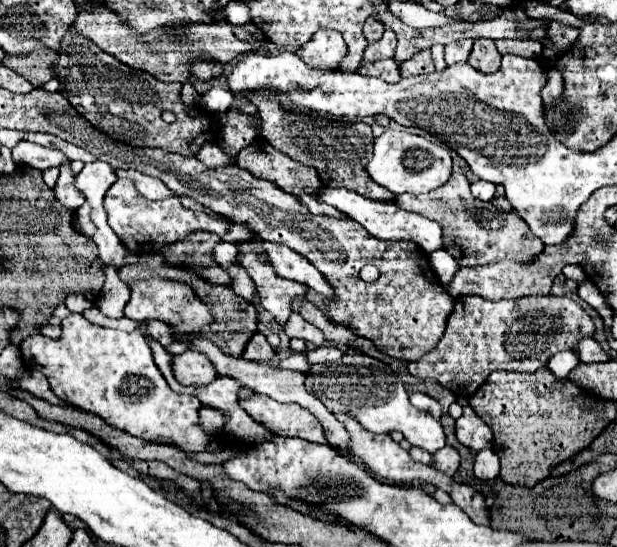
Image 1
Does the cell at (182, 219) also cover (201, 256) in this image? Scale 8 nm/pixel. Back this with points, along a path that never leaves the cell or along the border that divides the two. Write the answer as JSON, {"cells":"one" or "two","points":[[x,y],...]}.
{"cells":"two","points":[[160,252],[171,244],[187,239],[188,235],[194,234],[196,231],[213,233],[221,239],[221,242]]}

